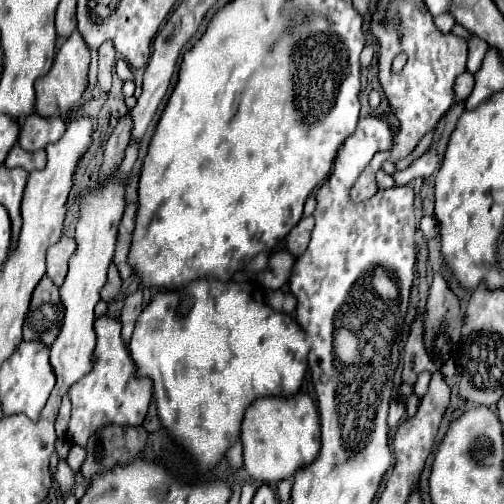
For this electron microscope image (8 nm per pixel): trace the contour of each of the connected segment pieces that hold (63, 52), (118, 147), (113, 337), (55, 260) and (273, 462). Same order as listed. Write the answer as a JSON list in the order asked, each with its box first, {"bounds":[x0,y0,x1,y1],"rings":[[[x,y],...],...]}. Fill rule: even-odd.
[{"bounds":[35,31,91,117],"rings":[[[73,31],[71,37],[57,51],[55,65],[49,71],[49,75],[41,77],[35,83],[35,89],[37,89],[37,105],[35,105],[35,111],[41,117],[65,117],[65,115],[69,115],[73,111],[73,107],[83,99],[83,95],[87,91],[87,85],[89,85],[89,79],[87,79],[89,63],[91,63],[89,47],[83,41],[83,37],[79,35],[79,31]]]},{"bounds":[99,113,131,179],"rings":[[[127,113],[115,127],[115,131],[111,133],[107,145],[105,145],[105,161],[103,167],[99,171],[99,179],[107,179],[107,171],[111,171],[111,167],[119,167],[123,161],[123,153],[125,147],[129,145],[129,133],[131,133],[131,113]]]},{"bounds":[67,315,151,445],"rings":[[[109,315],[95,319],[95,333],[97,333],[97,345],[93,349],[93,369],[79,379],[79,383],[73,383],[69,389],[71,399],[71,419],[67,427],[67,441],[73,445],[87,445],[89,437],[107,425],[141,425],[149,403],[151,403],[151,381],[149,379],[137,379],[135,377],[135,365],[133,359],[121,339],[121,327],[117,319],[111,319]]]},{"bounds":[47,235,75,285],"rings":[[[63,235],[59,243],[55,243],[49,251],[47,251],[47,277],[51,277],[55,281],[55,285],[61,285],[65,275],[67,275],[67,263],[69,257],[75,251],[75,239]]]},{"bounds":[241,393,321,483],"rings":[[[305,393],[293,397],[261,397],[245,413],[241,427],[245,471],[265,483],[291,479],[299,467],[311,465],[321,447],[319,413],[313,399]]]}]

